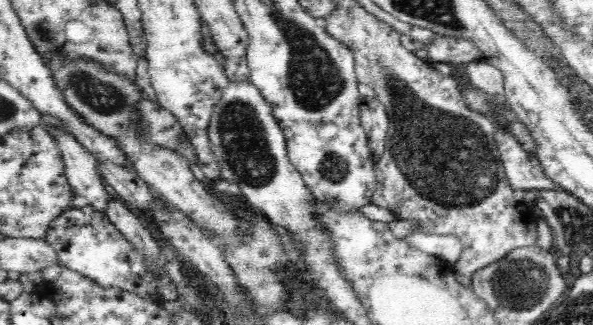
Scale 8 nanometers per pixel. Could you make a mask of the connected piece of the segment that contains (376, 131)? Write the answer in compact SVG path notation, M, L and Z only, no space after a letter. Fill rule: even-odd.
M359 83L359 93L361 125L368 135L372 159L376 162L385 152L389 118L384 104L378 100L377 92L371 86Z

